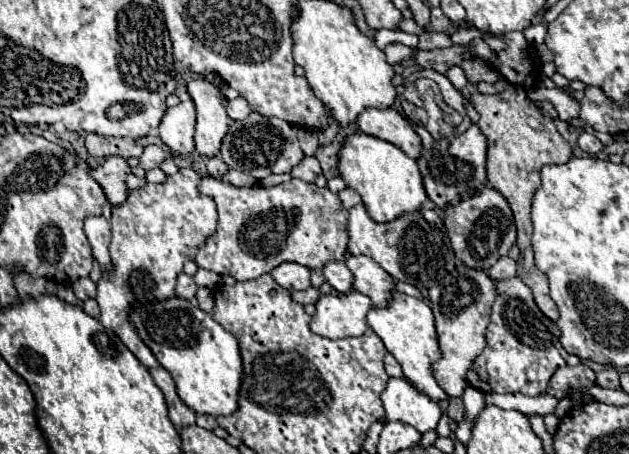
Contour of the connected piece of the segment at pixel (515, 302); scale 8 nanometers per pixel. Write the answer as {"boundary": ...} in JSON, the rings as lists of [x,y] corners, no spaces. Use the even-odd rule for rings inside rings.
{"boundary":[[[519,278],[497,282],[497,300],[487,330],[487,346],[467,372],[469,384],[481,392],[521,392],[525,396],[539,396],[545,392],[553,372],[559,366],[565,366],[567,352],[559,342],[561,330],[553,320],[541,314],[531,288]]]}

